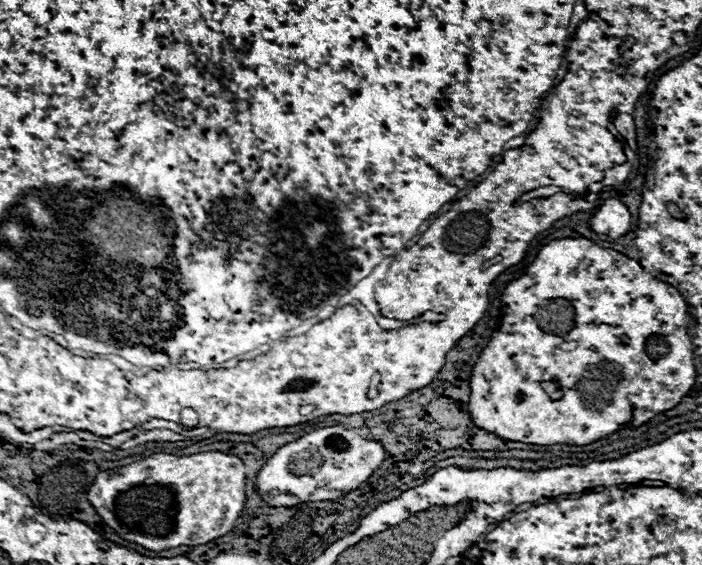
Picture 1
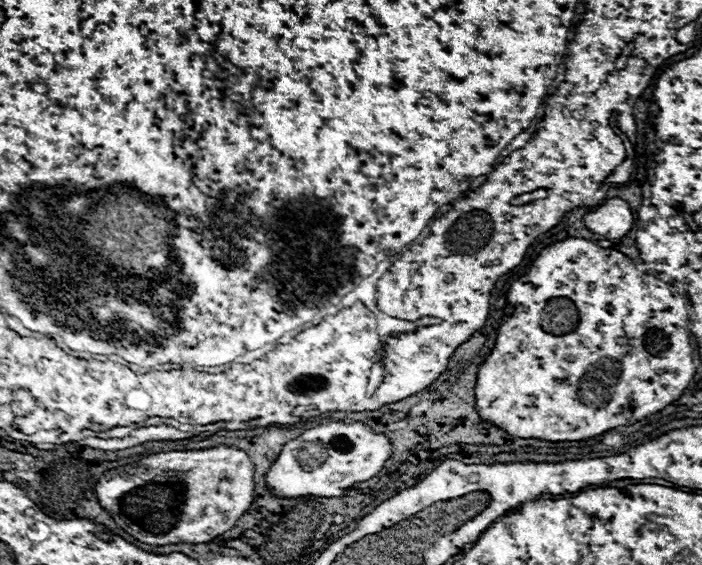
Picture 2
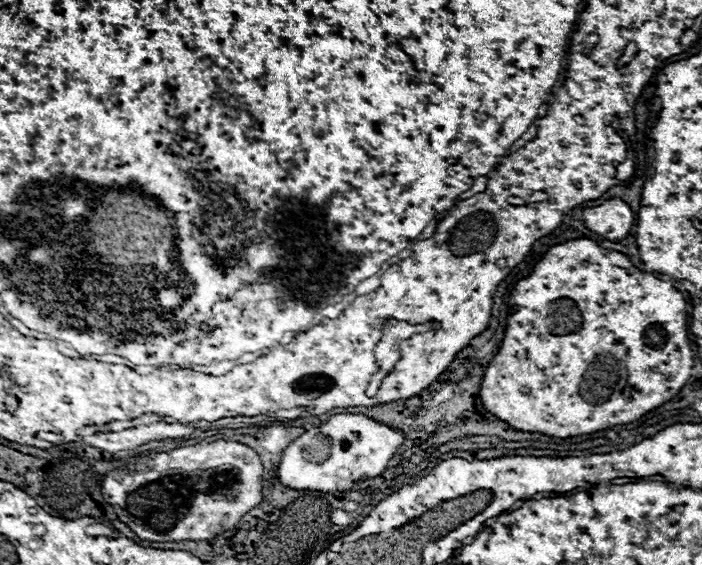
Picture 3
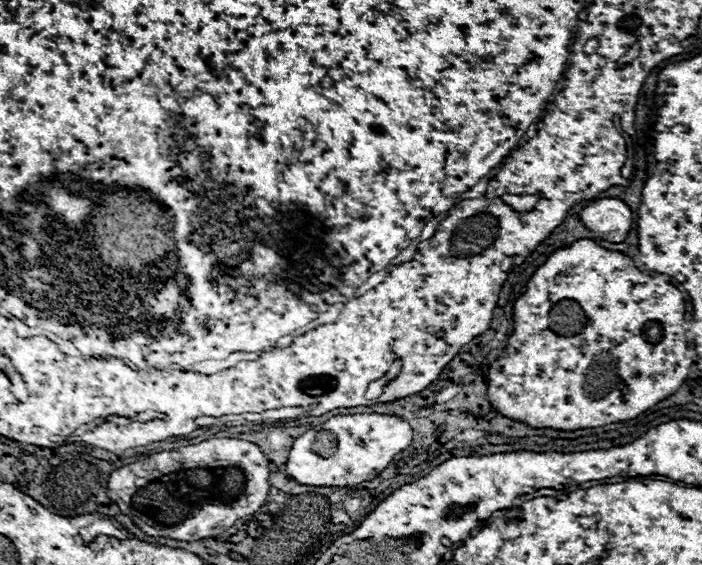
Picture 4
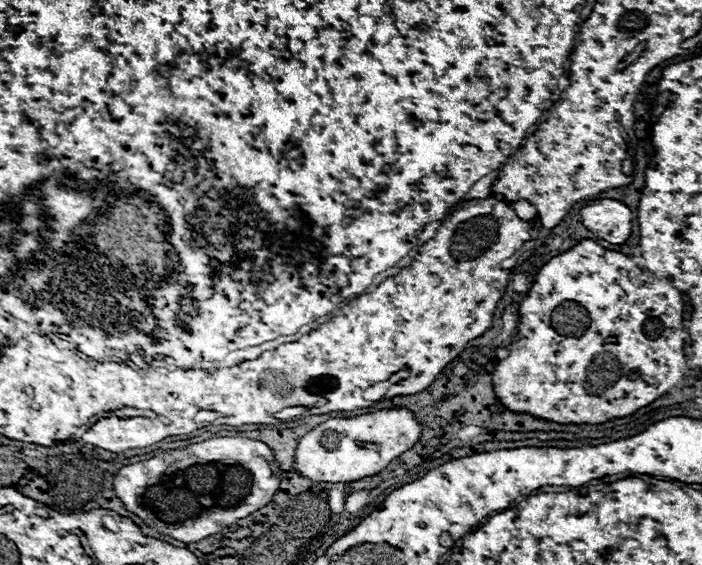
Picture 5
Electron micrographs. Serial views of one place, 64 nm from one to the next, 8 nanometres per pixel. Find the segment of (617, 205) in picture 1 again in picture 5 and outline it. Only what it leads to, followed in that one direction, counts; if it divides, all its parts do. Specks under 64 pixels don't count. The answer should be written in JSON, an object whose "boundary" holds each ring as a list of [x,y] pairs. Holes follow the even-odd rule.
{"boundary":[[[604,198],[580,210],[582,224],[598,238],[622,244],[632,232],[632,212],[620,200]]]}

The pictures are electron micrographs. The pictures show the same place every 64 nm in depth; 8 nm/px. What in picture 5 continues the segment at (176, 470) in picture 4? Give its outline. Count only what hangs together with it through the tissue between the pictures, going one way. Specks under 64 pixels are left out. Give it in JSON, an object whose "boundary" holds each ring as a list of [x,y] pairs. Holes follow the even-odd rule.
{"boundary":[[[210,438],[178,450],[166,450],[150,460],[124,466],[114,476],[114,492],[124,508],[136,514],[146,526],[160,534],[168,534],[180,542],[198,542],[212,534],[222,532],[226,526],[250,516],[272,502],[280,484],[278,470],[274,468],[272,450],[264,442],[250,438]]]}

